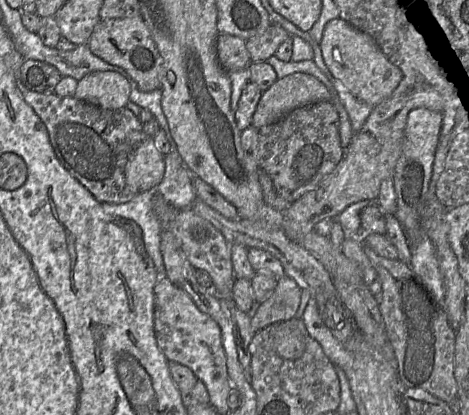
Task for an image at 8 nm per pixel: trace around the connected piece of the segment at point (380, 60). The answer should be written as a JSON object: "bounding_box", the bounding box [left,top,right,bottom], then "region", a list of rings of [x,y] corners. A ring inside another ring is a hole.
{"bounding_box":[320,17,402,108],"region":[[[339,17],[326,24],[320,48],[324,62],[333,76],[354,97],[373,108],[386,100],[402,80],[401,70],[389,62],[373,38]]]}

